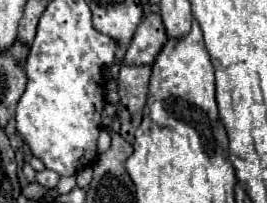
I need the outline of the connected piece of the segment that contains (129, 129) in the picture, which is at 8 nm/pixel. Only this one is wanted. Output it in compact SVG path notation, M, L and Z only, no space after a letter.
M121 66L119 72L119 98L121 98L121 112L119 122L121 130L119 134L133 142L135 130L141 124L143 118L143 106L147 100L147 88L151 78L151 66Z

